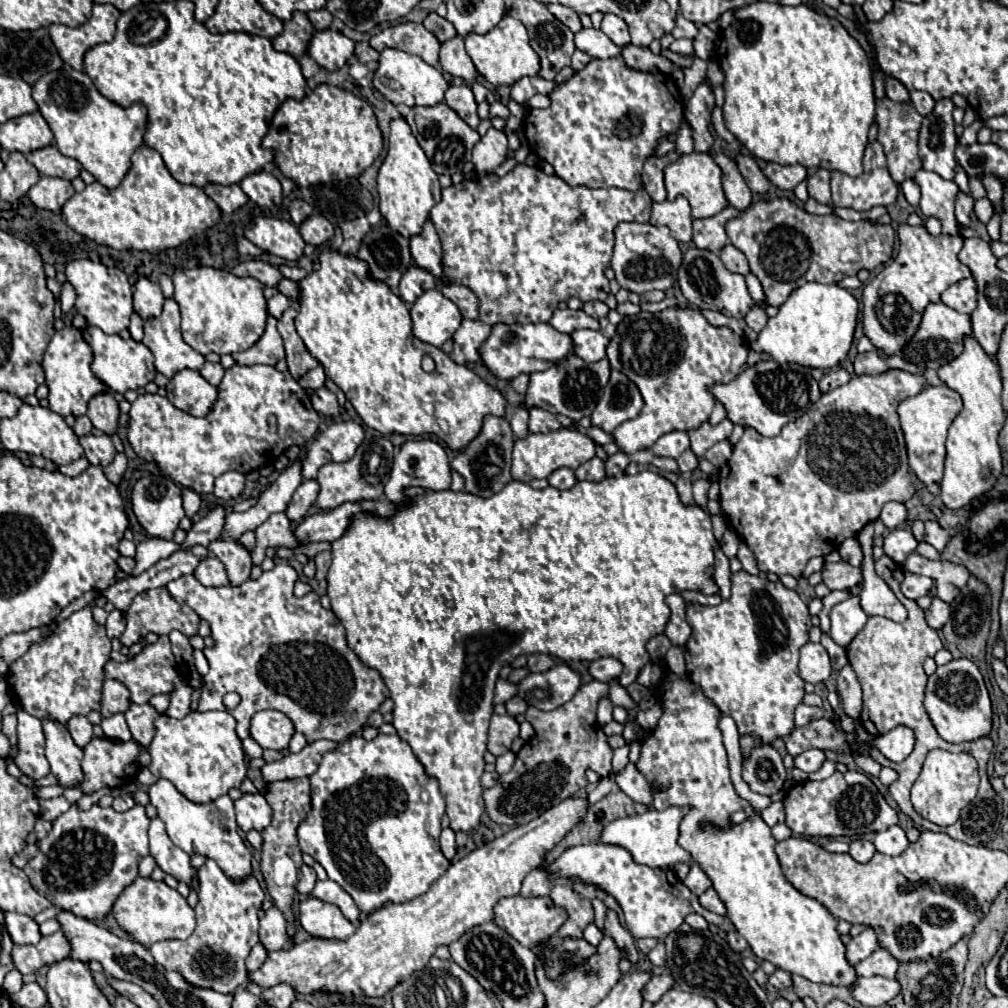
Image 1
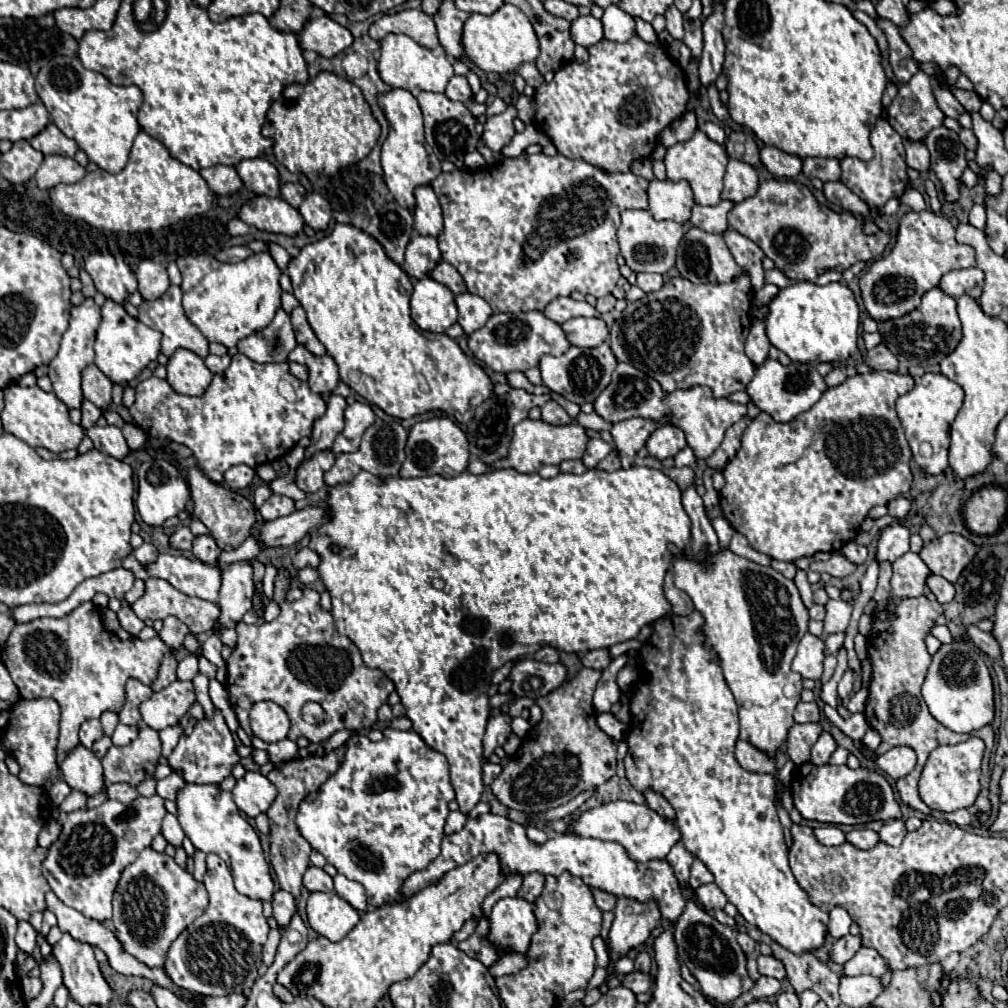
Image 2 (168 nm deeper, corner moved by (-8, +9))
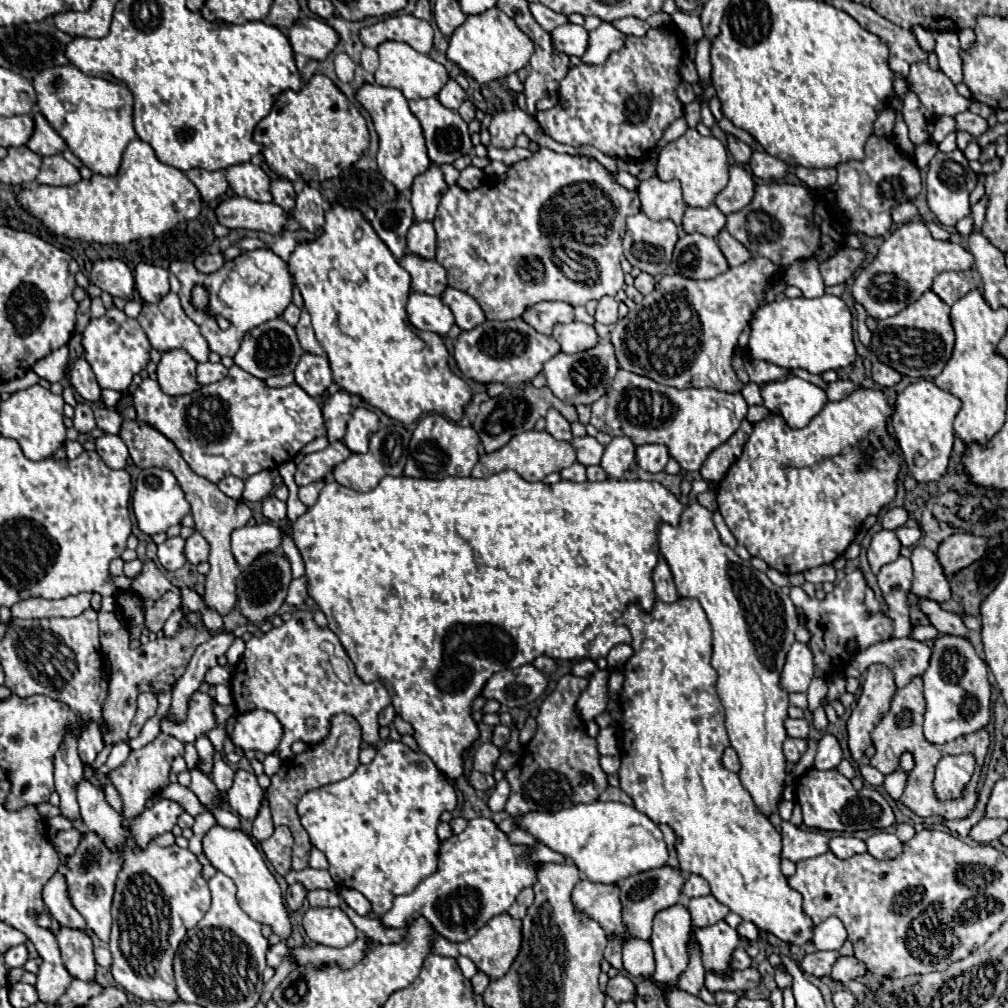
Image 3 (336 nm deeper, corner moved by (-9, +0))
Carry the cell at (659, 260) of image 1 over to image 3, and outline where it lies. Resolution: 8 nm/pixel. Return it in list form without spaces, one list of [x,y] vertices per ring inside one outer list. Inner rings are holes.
[[[644,212],[628,218],[626,234],[622,238],[626,260],[652,276],[662,276],[672,258],[678,228],[674,222],[650,220]]]

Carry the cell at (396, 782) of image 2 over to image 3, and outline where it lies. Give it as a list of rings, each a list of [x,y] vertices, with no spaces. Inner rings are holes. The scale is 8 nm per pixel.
[[[388,740],[378,748],[376,758],[370,764],[360,764],[346,780],[322,786],[314,790],[314,794],[308,792],[298,804],[298,814],[312,844],[326,854],[332,880],[338,886],[362,892],[370,900],[372,912],[382,916],[392,908],[392,900],[396,896],[410,894],[422,878],[436,872],[440,846],[436,826],[440,822],[440,814],[454,808],[456,790],[440,774],[436,764],[426,754],[418,754],[402,742]]]

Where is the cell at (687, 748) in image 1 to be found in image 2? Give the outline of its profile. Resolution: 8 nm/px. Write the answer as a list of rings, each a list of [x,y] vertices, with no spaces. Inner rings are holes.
[[[693,611],[689,617],[677,617],[673,613],[665,615],[663,619],[653,623],[655,633],[649,637],[647,645],[639,649],[639,659],[637,659],[637,671],[639,671],[639,679],[633,687],[633,699],[631,699],[631,713],[633,713],[633,721],[629,725],[627,731],[627,743],[629,743],[629,751],[625,757],[625,771],[627,771],[627,779],[631,781],[631,785],[637,791],[645,791],[645,789],[655,789],[657,793],[661,793],[675,809],[677,813],[677,827],[683,835],[683,845],[687,847],[687,851],[691,851],[697,859],[701,859],[707,869],[715,875],[715,883],[719,885],[719,889],[727,895],[729,903],[733,903],[737,907],[737,911],[743,915],[743,919],[755,927],[759,927],[765,935],[769,935],[775,943],[779,943],[781,947],[785,947],[787,951],[799,955],[799,953],[809,953],[813,949],[819,949],[825,945],[825,939],[829,935],[829,913],[825,913],[823,909],[819,909],[817,905],[811,903],[807,891],[797,883],[795,875],[789,869],[787,863],[787,845],[785,845],[785,835],[783,835],[783,827],[779,823],[777,817],[777,809],[775,809],[775,777],[771,775],[759,775],[759,773],[749,773],[745,771],[737,761],[735,761],[735,741],[739,739],[739,717],[737,717],[737,703],[733,699],[733,693],[729,689],[729,685],[723,679],[721,667],[715,661],[715,655],[703,647],[703,635],[699,633],[699,627],[703,625],[703,617]]]

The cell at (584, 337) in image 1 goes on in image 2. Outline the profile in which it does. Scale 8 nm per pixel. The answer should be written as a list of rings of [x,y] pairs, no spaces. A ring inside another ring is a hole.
[[[575,317],[565,321],[563,331],[567,335],[567,339],[571,341],[571,345],[575,347],[599,347],[607,337],[609,337],[609,329],[607,323],[603,319],[597,317]]]

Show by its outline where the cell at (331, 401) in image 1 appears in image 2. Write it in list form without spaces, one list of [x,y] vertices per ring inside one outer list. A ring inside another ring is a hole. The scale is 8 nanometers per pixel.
[[[297,345],[291,353],[289,353],[289,361],[295,363],[303,363],[310,372],[308,379],[309,387],[319,395],[331,395],[335,391],[335,387],[339,385],[339,373],[337,373],[337,365],[335,361],[325,355],[325,357],[315,357],[311,355],[305,347]]]

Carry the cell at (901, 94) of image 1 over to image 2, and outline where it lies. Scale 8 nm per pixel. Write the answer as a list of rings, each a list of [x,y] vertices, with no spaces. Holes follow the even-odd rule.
[[[879,19],[877,25],[887,35],[887,41],[889,41],[889,63],[891,63],[891,69],[895,73],[897,83],[903,85],[903,83],[907,83],[919,71],[919,67],[917,67],[917,63],[911,57],[911,49],[901,39],[899,27],[893,25],[887,19]]]

